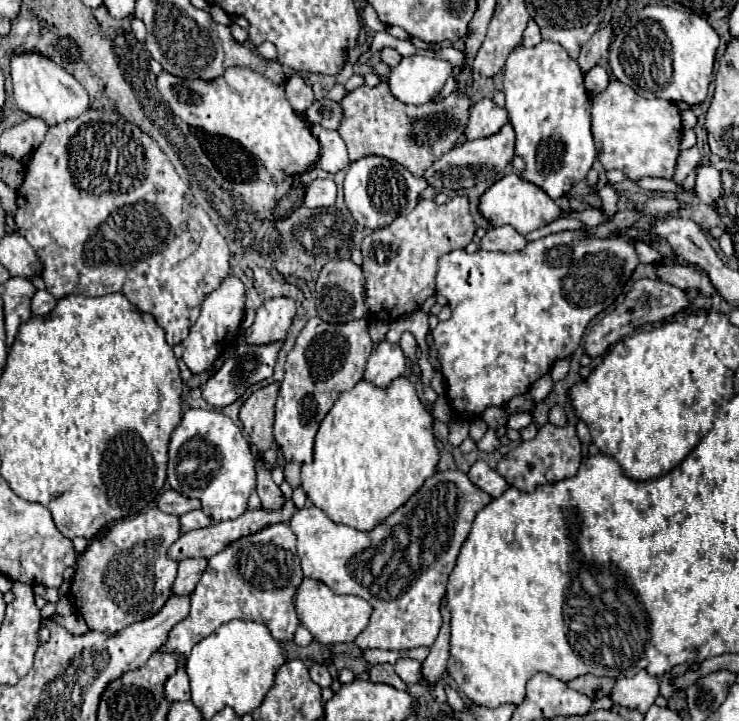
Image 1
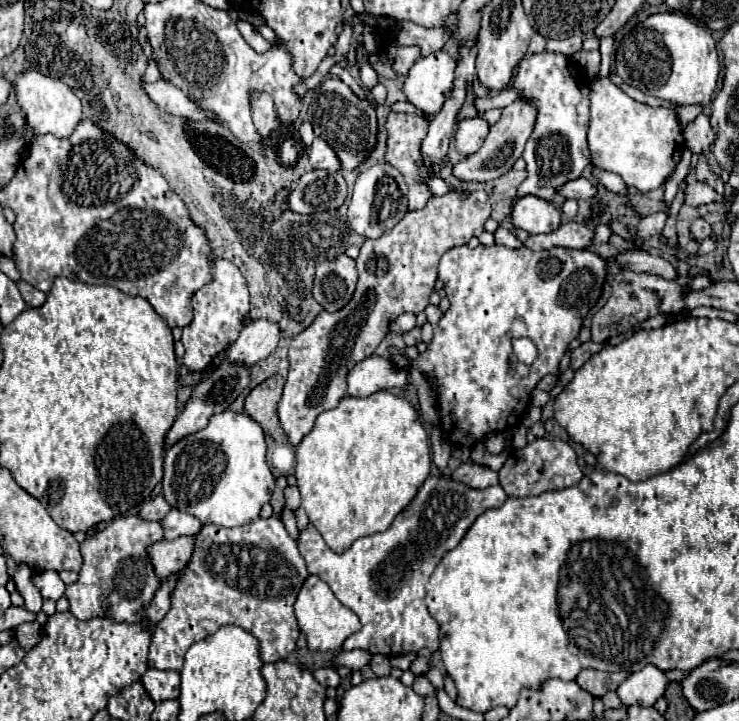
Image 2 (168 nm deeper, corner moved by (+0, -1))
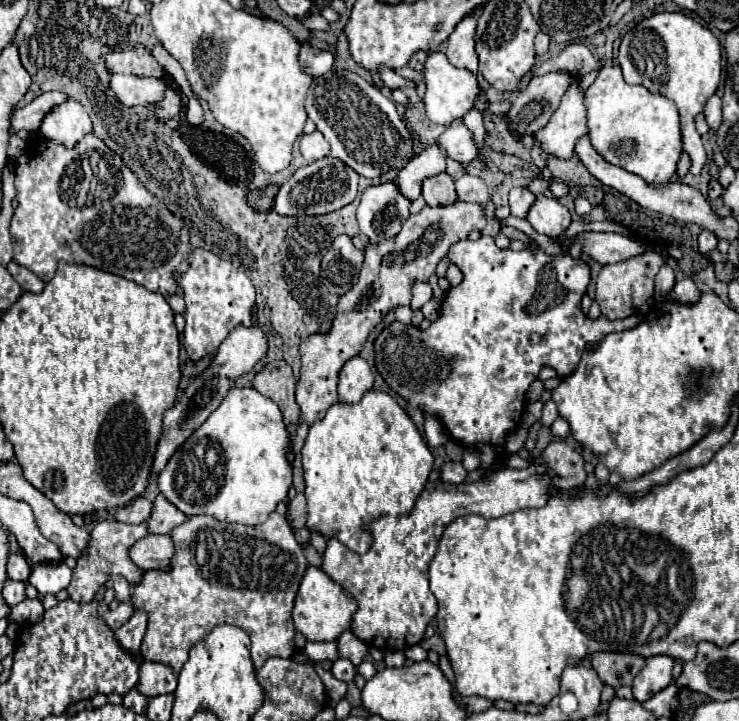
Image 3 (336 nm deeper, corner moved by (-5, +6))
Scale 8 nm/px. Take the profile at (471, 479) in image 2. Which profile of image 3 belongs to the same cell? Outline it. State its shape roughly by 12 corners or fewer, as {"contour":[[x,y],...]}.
{"contour":[[446,462],[442,480],[452,484],[466,482],[468,472],[462,462]]}

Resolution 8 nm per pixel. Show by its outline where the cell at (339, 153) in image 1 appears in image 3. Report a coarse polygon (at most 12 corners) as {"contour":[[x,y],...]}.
{"contour":[[316,130],[302,138],[300,152],[308,162],[330,154],[330,146]]}

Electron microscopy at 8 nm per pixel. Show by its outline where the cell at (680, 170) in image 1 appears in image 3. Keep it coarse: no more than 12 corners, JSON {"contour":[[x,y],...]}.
{"contour":[[716,94],[706,102],[704,116],[712,130],[722,122],[722,100]]}

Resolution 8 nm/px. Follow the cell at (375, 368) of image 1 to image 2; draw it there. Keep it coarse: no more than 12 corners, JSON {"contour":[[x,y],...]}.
{"contour":[[385,357],[359,361],[347,377],[349,397],[387,387],[407,389],[407,373]]}

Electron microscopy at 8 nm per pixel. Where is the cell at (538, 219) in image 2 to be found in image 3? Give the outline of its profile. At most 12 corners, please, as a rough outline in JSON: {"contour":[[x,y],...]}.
{"contour":[[538,198],[526,220],[538,234],[558,236],[570,212],[556,198]]}

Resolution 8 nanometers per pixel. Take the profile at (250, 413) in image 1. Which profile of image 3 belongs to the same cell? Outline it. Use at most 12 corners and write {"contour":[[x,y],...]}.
{"contour":[[282,360],[266,364],[252,386],[282,410],[286,428],[300,420],[296,378]]}

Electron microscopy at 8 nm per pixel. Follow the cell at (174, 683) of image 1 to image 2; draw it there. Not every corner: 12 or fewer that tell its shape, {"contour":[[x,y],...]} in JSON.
{"contour":[[149,667],[141,681],[155,703],[179,697],[179,673]]}

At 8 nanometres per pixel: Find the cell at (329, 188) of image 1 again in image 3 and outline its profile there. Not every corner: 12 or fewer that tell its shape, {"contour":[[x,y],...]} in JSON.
{"contour":[[336,158],[298,168],[274,212],[328,214],[356,198],[358,174]]}

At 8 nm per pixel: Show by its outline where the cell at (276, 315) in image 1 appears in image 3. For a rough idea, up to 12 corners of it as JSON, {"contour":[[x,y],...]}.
{"contour":[[236,326],[210,372],[236,380],[266,356],[260,326]]}

